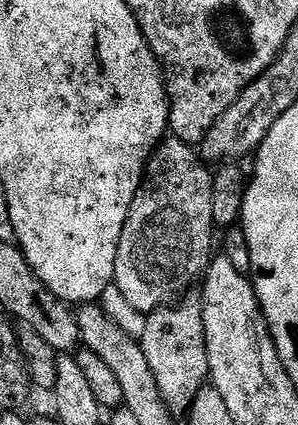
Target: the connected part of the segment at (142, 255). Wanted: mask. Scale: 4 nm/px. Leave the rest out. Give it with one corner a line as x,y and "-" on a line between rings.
166,138
157,145
141,185
131,202
131,210
127,222
123,226
123,234
119,238
119,250
115,258
115,288
141,314
153,312
166,302
172,301
176,292
184,290
188,284
202,279
209,261
214,255
213,232
215,225
211,214
211,198
213,197
213,172
210,165
202,160
198,149
192,144
176,138

